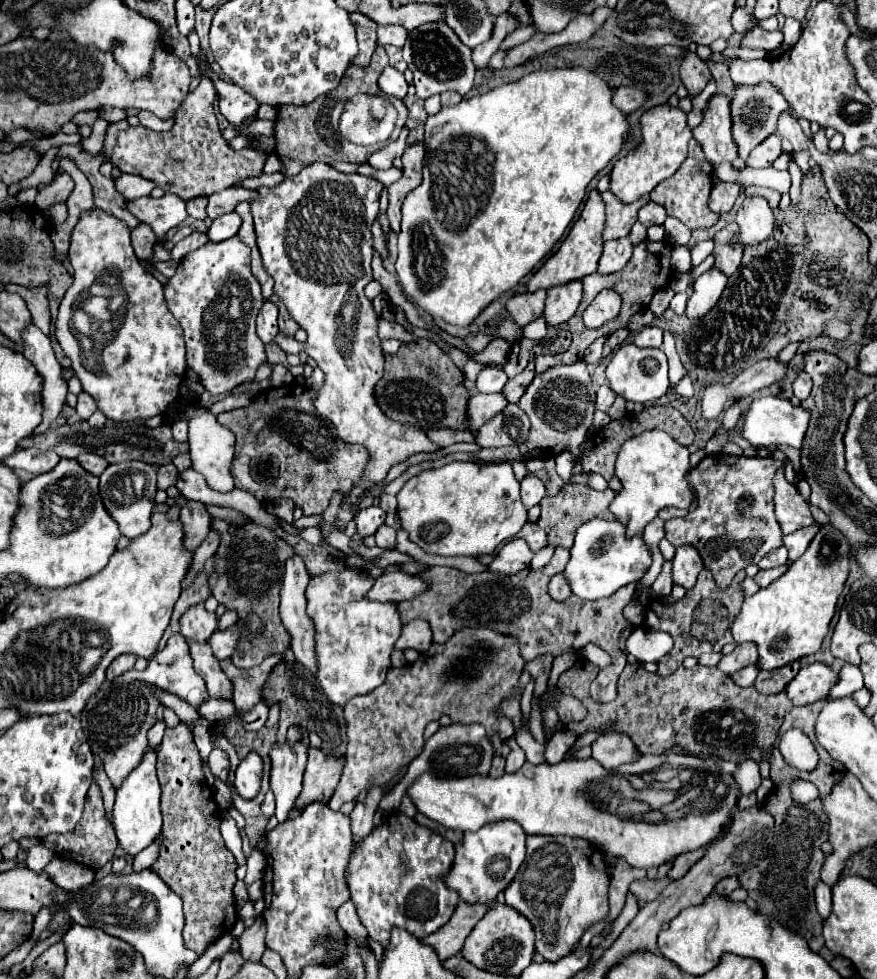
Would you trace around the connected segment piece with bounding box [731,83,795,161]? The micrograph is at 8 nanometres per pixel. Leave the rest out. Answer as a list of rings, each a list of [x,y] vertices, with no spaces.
[[[757,83],[753,87],[735,85],[733,93],[731,93],[731,99],[733,99],[733,103],[731,103],[733,143],[737,143],[737,153],[743,161],[749,157],[751,149],[755,149],[761,141],[765,141],[769,135],[775,133],[777,119],[779,119],[781,113],[795,115],[793,111],[789,111],[789,103],[781,95],[781,91],[777,91],[771,83]]]

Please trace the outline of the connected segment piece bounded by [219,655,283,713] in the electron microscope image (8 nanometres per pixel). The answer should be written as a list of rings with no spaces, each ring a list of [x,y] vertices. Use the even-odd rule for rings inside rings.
[[[271,655],[261,665],[251,667],[251,669],[239,669],[239,667],[235,667],[231,663],[231,659],[219,661],[221,669],[229,677],[229,681],[233,683],[233,703],[235,703],[237,711],[245,713],[245,711],[249,711],[253,705],[257,705],[261,701],[261,685],[265,683],[271,669],[281,659],[283,659],[283,655]]]

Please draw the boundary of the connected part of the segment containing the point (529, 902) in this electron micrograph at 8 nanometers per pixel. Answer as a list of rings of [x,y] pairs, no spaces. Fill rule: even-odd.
[[[547,835],[527,837],[527,855],[505,891],[505,903],[533,923],[535,947],[545,961],[555,963],[569,955],[583,933],[607,915],[609,877],[605,869],[603,853],[589,841]]]

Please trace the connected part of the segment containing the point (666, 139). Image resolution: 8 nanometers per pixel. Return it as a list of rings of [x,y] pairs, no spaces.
[[[659,105],[643,113],[641,117],[643,141],[637,149],[631,149],[627,155],[617,159],[611,169],[609,191],[623,203],[633,203],[639,197],[651,193],[661,181],[669,179],[687,157],[687,143],[693,137],[687,127],[687,115],[679,107]]]

